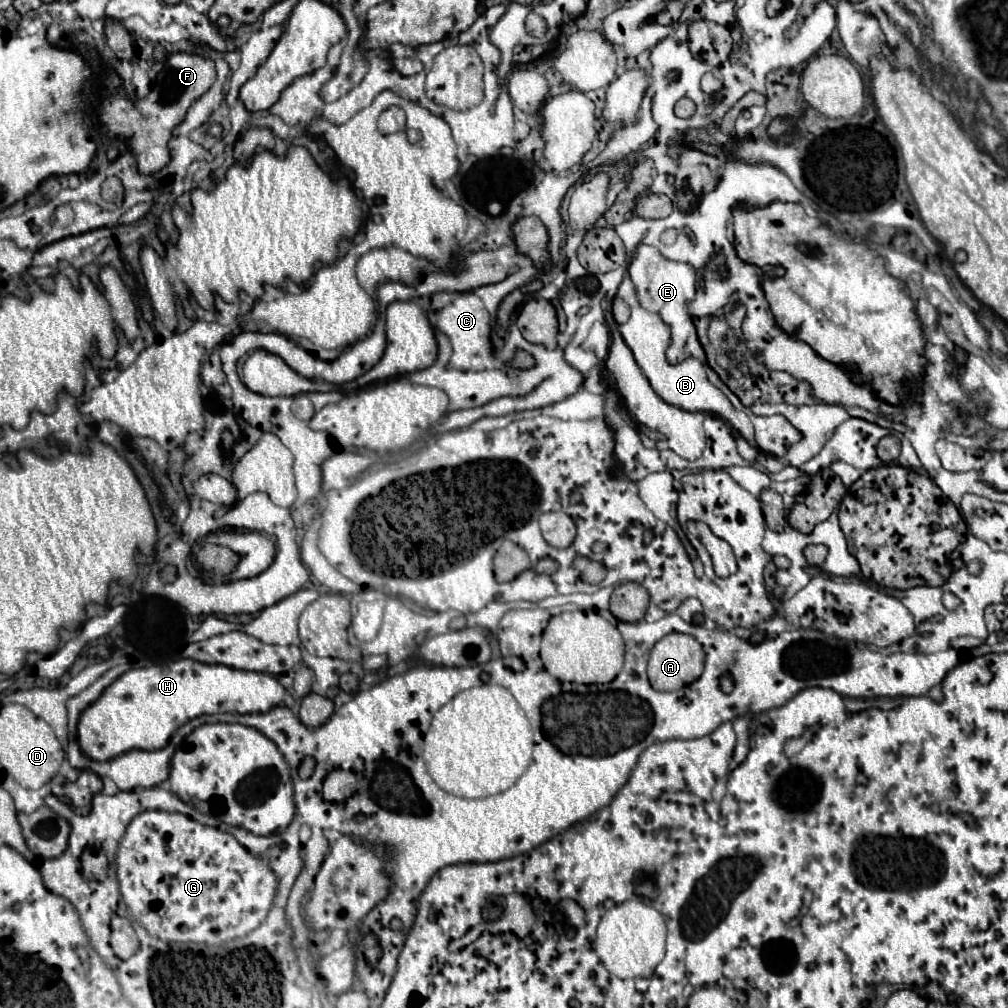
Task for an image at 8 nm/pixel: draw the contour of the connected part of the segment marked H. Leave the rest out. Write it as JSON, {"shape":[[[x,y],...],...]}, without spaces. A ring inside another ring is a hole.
{"shape":[[[193,659],[139,667],[123,673],[81,713],[79,747],[95,761],[107,761],[131,749],[163,749],[181,725],[199,715],[263,713],[281,703],[291,707],[293,697],[271,675],[225,665],[207,665]]]}

